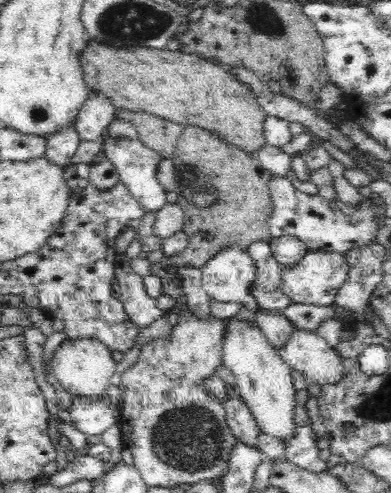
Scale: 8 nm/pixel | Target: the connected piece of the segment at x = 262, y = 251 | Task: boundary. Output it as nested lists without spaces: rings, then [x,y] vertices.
[[[254,242],[247,252],[256,265],[251,293],[259,308],[276,312],[290,306],[292,302],[282,290],[281,265],[272,256],[269,242]]]

